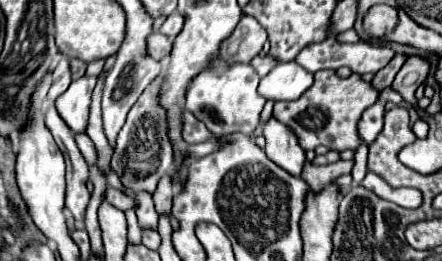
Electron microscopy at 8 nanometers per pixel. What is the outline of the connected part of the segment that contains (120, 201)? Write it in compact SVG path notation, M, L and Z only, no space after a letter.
M107 188L107 190L105 190L103 200L105 200L105 202L109 202L111 206L119 208L119 210L127 210L127 208L135 206L135 200L127 198L123 192L119 192L119 190L115 190L115 188Z

